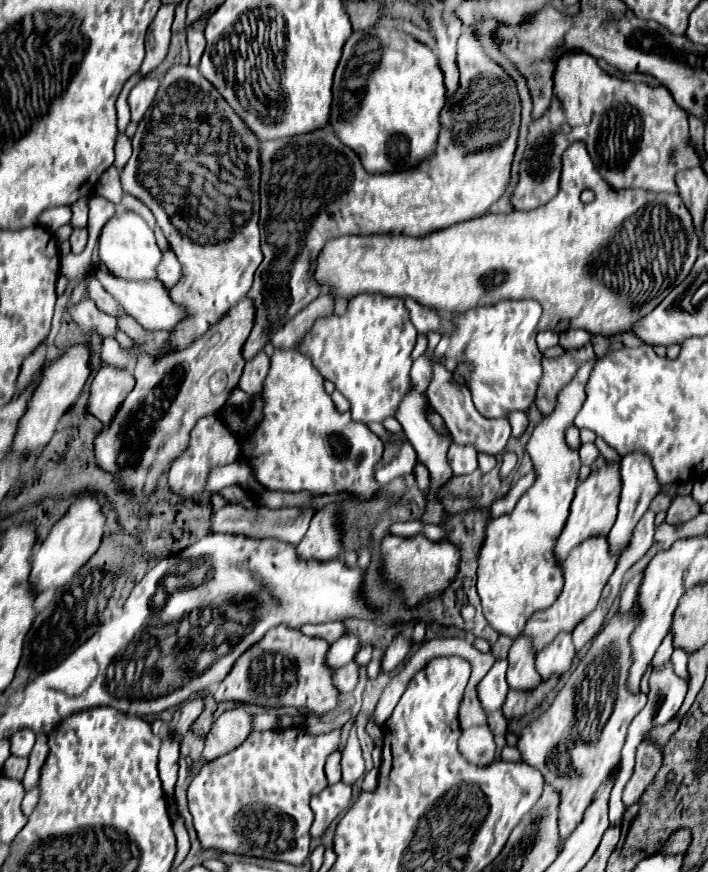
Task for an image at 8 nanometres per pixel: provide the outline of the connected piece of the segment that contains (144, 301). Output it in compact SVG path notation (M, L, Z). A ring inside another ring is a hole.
M98 271L96 279L102 283L102 287L112 293L118 303L124 307L124 311L128 315L132 315L144 329L150 331L174 331L174 327L186 317L186 311L182 305L174 303L168 295L168 291L164 289L164 285L160 283L124 283L122 279L112 279L112 275L108 275L106 271Z

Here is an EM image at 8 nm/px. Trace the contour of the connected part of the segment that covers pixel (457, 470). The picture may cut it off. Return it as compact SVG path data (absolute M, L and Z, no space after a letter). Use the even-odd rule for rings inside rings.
M452 445L448 453L448 461L450 461L454 475L468 475L478 469L478 451L470 445L466 447Z

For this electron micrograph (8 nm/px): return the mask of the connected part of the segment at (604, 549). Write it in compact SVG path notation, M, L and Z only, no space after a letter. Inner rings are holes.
M606 535L590 537L584 543L580 543L578 547L574 547L562 563L564 579L566 579L564 591L560 593L560 597L556 599L556 603L552 607L548 607L544 611L536 611L530 617L522 635L532 637L534 647L540 649L540 647L546 647L560 631L572 631L572 627L576 627L576 623L580 623L580 619L584 619L586 615L590 615L594 611L608 577L616 569L616 563L618 563L618 555L610 553Z

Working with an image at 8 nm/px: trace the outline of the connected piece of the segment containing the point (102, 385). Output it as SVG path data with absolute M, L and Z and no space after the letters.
M104 365L92 381L88 411L100 419L104 425L110 425L116 411L124 403L126 395L134 389L132 371L114 371Z

